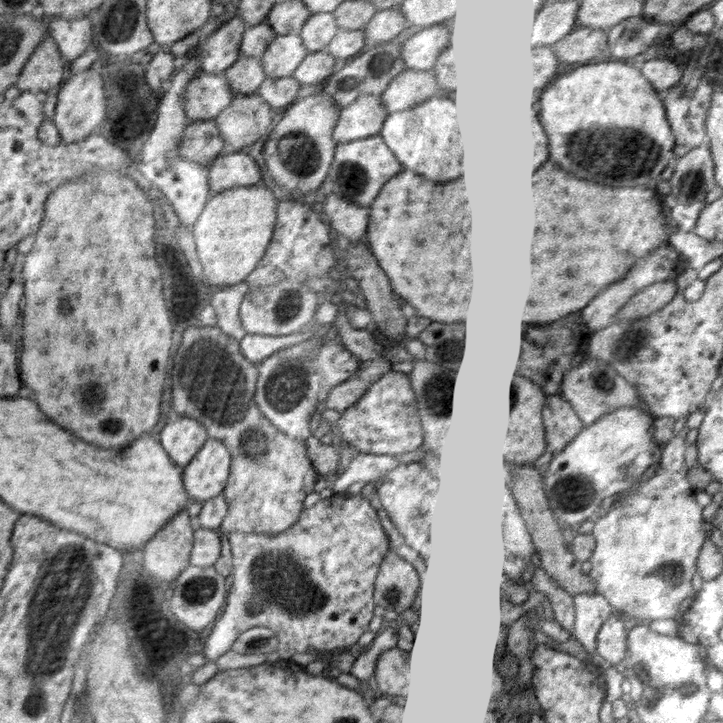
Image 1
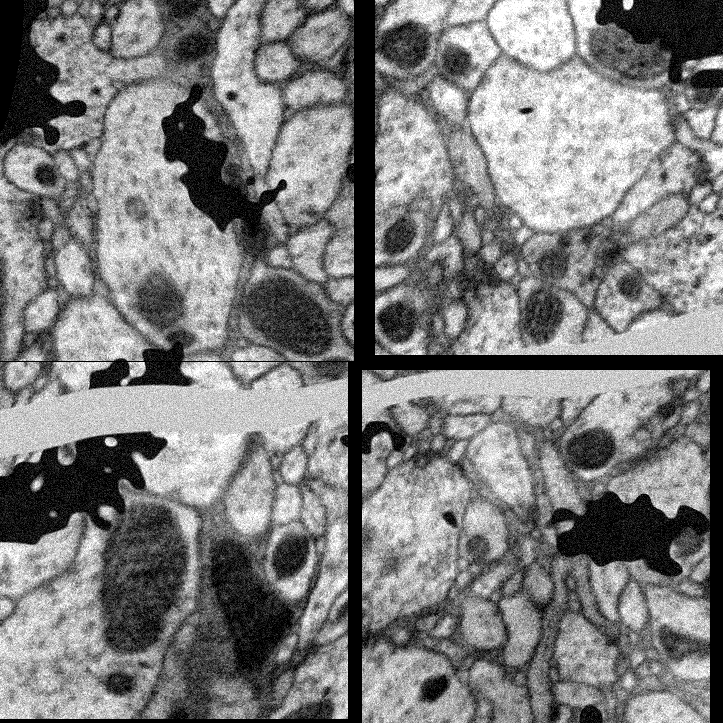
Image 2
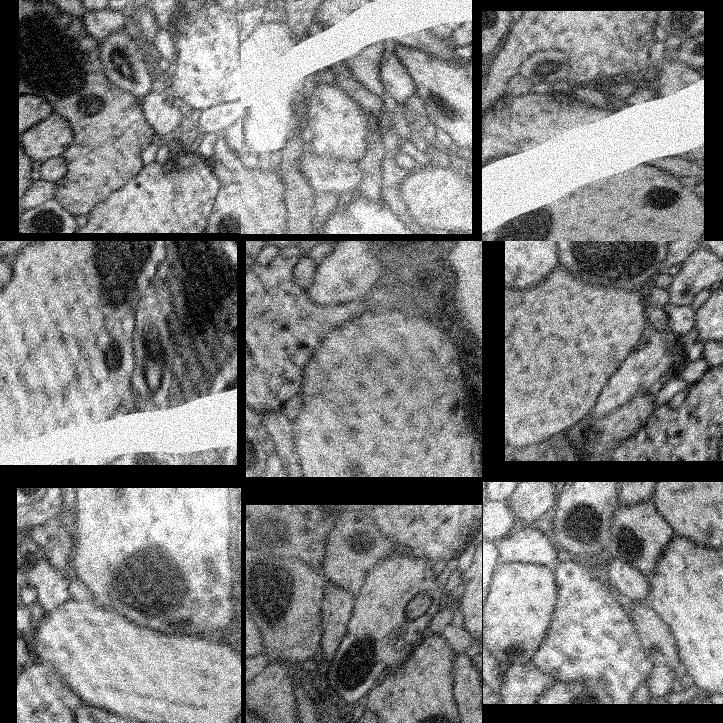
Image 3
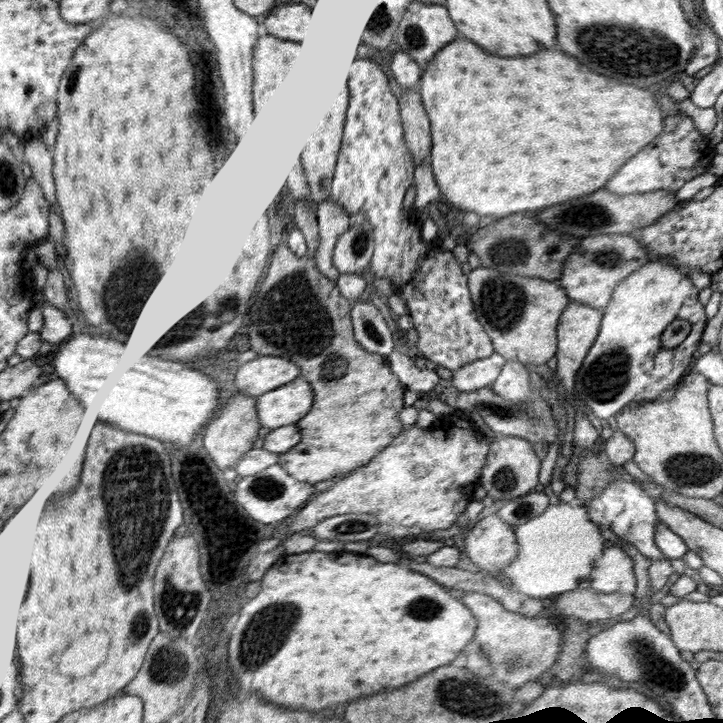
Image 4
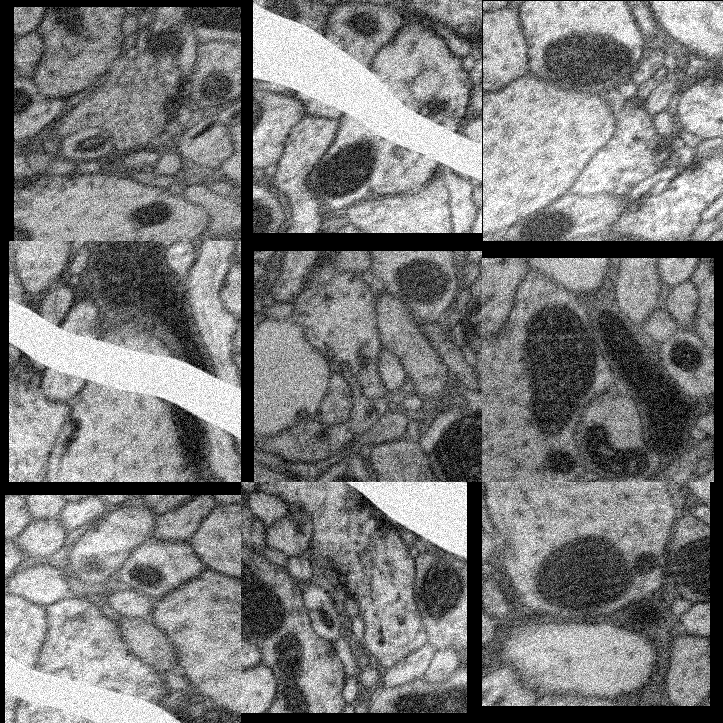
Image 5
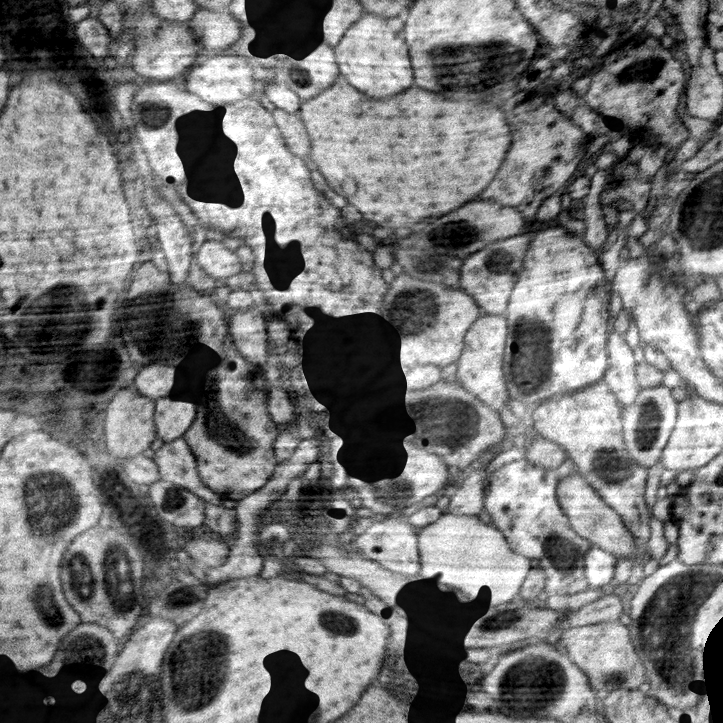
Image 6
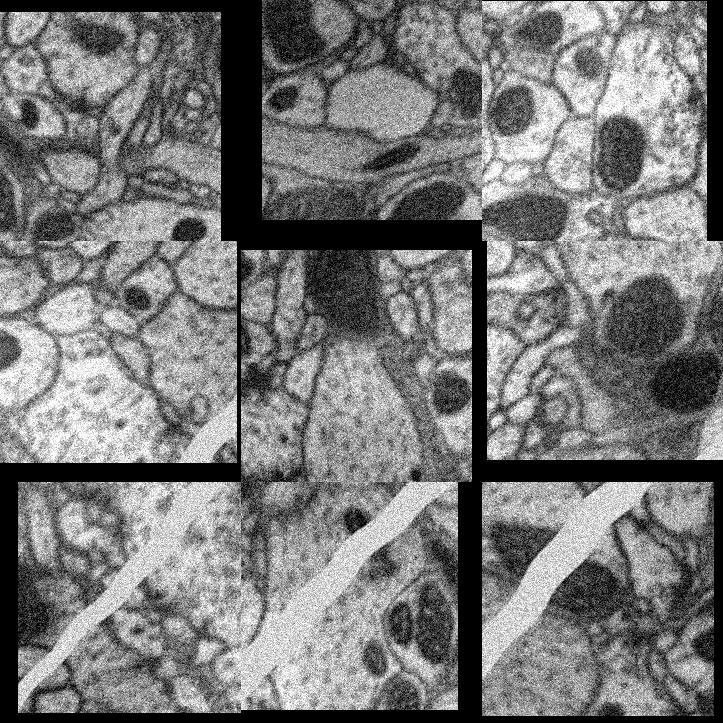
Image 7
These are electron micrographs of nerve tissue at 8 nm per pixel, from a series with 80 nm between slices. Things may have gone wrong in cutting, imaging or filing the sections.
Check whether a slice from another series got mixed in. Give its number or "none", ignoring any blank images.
none

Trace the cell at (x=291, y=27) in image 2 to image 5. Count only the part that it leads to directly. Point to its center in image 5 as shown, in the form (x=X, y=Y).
(x=12, y=519)

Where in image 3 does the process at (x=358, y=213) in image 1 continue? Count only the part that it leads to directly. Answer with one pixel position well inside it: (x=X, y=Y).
(x=626, y=579)

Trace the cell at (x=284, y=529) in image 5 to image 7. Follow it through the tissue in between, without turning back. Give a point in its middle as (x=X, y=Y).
(x=72, y=520)

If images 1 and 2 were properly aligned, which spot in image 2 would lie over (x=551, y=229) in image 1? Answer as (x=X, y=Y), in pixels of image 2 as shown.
(x=583, y=129)

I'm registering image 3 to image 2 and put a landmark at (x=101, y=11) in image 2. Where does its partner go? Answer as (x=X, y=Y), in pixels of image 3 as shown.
(x=301, y=252)

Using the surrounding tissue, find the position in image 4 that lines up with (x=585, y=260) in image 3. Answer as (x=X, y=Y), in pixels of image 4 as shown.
(x=594, y=52)

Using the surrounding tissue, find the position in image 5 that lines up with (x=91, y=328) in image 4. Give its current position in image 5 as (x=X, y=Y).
(x=524, y=611)

